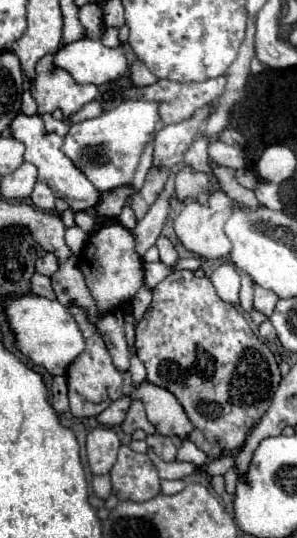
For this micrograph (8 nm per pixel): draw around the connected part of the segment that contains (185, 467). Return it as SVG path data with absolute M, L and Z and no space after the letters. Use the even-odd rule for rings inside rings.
M149 450L149 458L153 460L153 464L157 466L159 470L159 476L161 478L185 478L189 474L193 474L193 470L197 466L193 464L185 464L185 462L163 462L161 458L157 458L157 454L153 454L153 450Z

